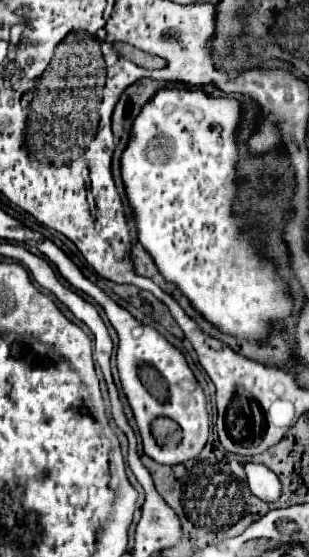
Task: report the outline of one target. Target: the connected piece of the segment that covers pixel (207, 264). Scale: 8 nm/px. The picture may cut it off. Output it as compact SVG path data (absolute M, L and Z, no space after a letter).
M167 87L163 91L157 91L155 97L143 107L139 119L133 125L131 137L129 137L129 145L121 157L121 175L125 181L125 193L129 199L129 205L133 207L135 213L135 223L139 229L139 239L143 243L143 247L149 251L149 255L153 257L155 265L159 267L159 271L163 273L163 277L173 283L175 287L179 287L189 301L193 303L193 307L203 313L203 317L207 321L211 321L215 327L219 327L223 333L227 335L235 335L235 337L245 337L245 339L255 339L259 343L267 341L271 335L271 325L285 319L291 313L291 299L287 295L287 289L283 283L279 283L279 279L273 279L273 267L263 261L261 257L257 257L255 253L255 245L249 243L247 233L241 233L237 229L237 217L231 211L233 205L233 197L235 197L235 163L237 163L237 143L235 143L235 131L239 127L241 121L241 105L237 99L229 99L229 97L209 97L205 95L201 89L185 89L185 87Z

